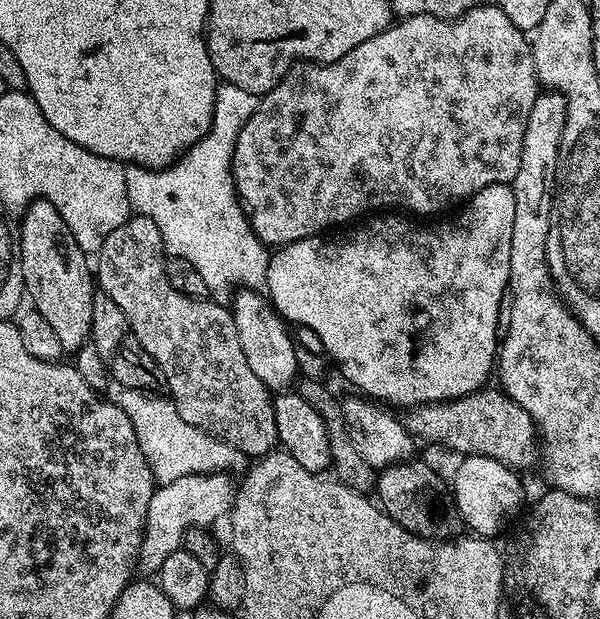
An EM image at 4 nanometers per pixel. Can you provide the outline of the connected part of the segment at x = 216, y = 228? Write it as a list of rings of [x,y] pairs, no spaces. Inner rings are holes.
[[[220,84],[215,90],[215,110],[209,131],[197,143],[193,143],[193,147],[186,149],[182,157],[178,157],[172,165],[163,169],[127,165],[124,171],[130,208],[138,216],[148,217],[153,219],[153,223],[157,223],[164,250],[172,257],[180,257],[193,263],[193,267],[197,267],[197,271],[204,277],[205,287],[212,294],[230,294],[238,289],[259,291],[267,283],[271,253],[268,246],[264,245],[263,240],[251,229],[251,222],[243,211],[238,193],[235,192],[235,180],[231,170],[237,135],[241,135],[241,127],[249,123],[253,111],[257,111],[258,106],[259,97],[256,94],[241,91],[241,87]]]

